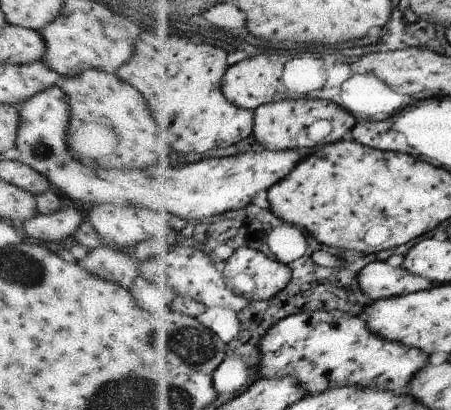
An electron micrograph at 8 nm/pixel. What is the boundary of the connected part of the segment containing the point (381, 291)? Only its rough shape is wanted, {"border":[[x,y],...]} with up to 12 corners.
{"border":[[383,260],[359,281],[372,301],[428,290],[428,279]]}

